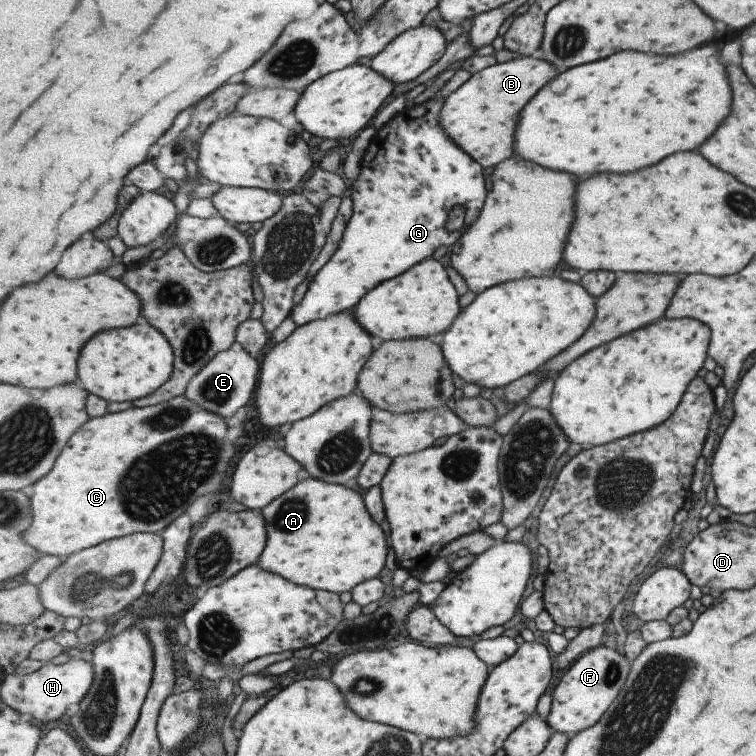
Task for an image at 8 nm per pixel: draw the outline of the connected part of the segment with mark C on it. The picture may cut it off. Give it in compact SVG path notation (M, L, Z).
M185 395L157 405L133 407L126 411L90 418L89 422L69 440L65 450L57 458L53 470L33 485L33 494L30 497L33 506L33 524L25 530L25 542L31 544L35 550L39 550L41 555L66 558L108 540L135 533L164 531L175 518L183 516L197 498L210 495L213 499L214 495L218 494L221 482L227 470L231 468L235 456L233 444L225 442L228 428L227 419L201 408Z

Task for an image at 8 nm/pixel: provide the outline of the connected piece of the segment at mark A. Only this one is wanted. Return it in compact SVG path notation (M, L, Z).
M309 476L276 498L262 512L268 522L269 540L259 564L269 572L309 588L343 594L351 592L362 582L377 578L385 568L390 547L389 531L372 516L365 498L357 490Z

